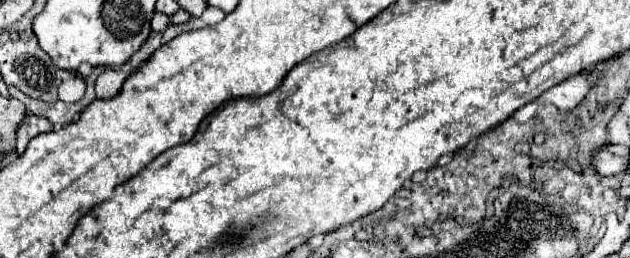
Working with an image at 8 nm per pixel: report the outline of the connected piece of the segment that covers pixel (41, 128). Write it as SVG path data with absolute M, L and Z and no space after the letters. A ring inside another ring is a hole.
M27 115L25 119L23 119L23 125L19 125L19 133L17 133L17 153L21 155L23 151L25 151L25 147L27 147L27 143L33 139L33 137L37 137L37 135L41 135L41 133L47 133L47 131L51 131L53 129L53 125L45 119L45 117L37 117L37 115Z

